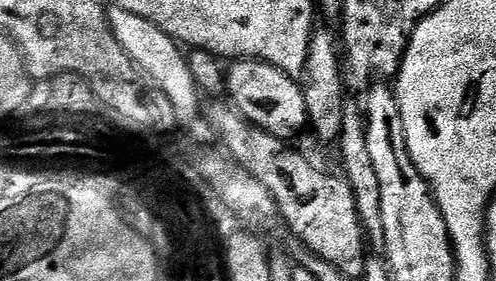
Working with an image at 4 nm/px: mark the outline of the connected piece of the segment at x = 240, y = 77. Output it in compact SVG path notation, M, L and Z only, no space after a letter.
M237 60L230 68L227 72L227 96L233 99L232 107L249 123L286 142L307 128L309 115L305 94L294 77L262 60Z

